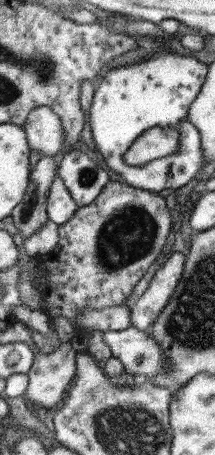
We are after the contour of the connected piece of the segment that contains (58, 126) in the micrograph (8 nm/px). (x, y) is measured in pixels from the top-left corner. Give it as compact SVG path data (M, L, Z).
M41 106L33 109L24 129L31 143L31 150L39 152L42 157L57 156L67 146L67 132L52 107Z

